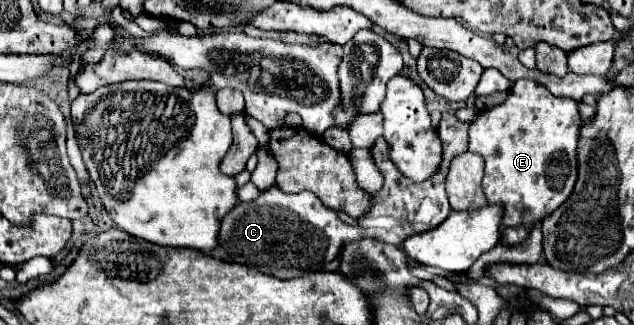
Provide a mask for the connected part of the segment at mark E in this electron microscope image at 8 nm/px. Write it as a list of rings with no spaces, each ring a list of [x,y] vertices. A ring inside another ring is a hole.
[[[518,80],[514,82],[514,86],[510,88],[510,94],[506,98],[506,102],[480,112],[472,122],[470,122],[470,136],[468,136],[468,150],[474,154],[480,154],[484,158],[484,180],[482,180],[482,188],[486,194],[486,200],[490,206],[502,206],[504,214],[502,214],[502,228],[514,228],[514,226],[528,226],[530,230],[542,222],[544,218],[548,218],[558,206],[562,206],[566,202],[566,198],[572,194],[574,184],[578,180],[578,170],[576,170],[576,146],[578,146],[578,136],[580,136],[580,126],[582,120],[578,116],[578,104],[570,98],[556,98],[554,94],[550,94],[542,84],[534,82],[534,80]]]

